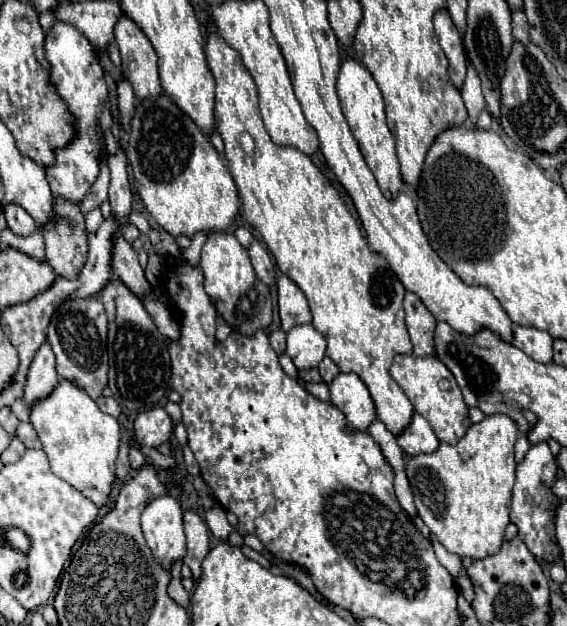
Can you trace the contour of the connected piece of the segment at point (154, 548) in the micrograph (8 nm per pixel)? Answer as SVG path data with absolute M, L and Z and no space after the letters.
M169 495L153 499L141 515L141 529L147 547L163 569L171 569L185 555L183 509L177 499Z

